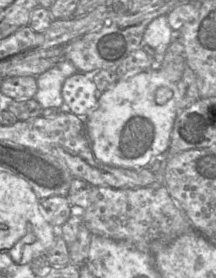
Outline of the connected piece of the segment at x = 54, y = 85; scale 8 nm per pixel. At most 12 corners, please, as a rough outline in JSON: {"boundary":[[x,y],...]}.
{"boundary":[[67,59],[36,77],[43,109],[65,109],[62,86],[78,70]]}

